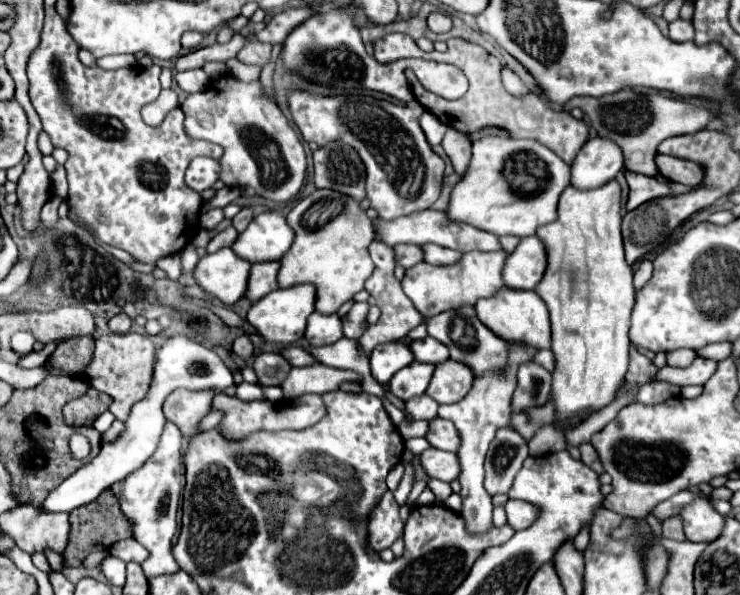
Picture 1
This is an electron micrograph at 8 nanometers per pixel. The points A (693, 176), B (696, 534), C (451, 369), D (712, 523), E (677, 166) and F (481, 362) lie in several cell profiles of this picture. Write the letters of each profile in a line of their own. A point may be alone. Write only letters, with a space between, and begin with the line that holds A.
A E
B D
C
F

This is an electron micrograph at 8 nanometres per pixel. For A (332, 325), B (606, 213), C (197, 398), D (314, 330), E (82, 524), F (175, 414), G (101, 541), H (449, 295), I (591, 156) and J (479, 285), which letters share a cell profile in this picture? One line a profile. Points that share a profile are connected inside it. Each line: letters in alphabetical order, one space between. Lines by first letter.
A D
B
C F
E G
H J
I

